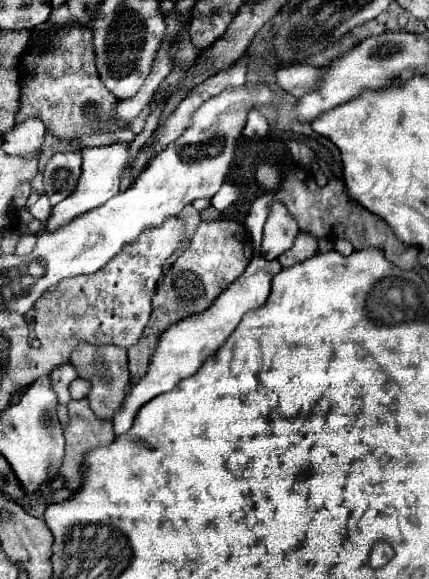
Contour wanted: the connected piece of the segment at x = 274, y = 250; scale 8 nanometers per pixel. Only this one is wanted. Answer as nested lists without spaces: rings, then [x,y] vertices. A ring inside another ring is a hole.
[[[273,203],[269,207],[269,217],[263,231],[263,245],[261,245],[261,257],[265,259],[277,259],[281,253],[285,253],[289,247],[293,247],[293,241],[299,233],[297,223],[287,213],[285,203]]]

